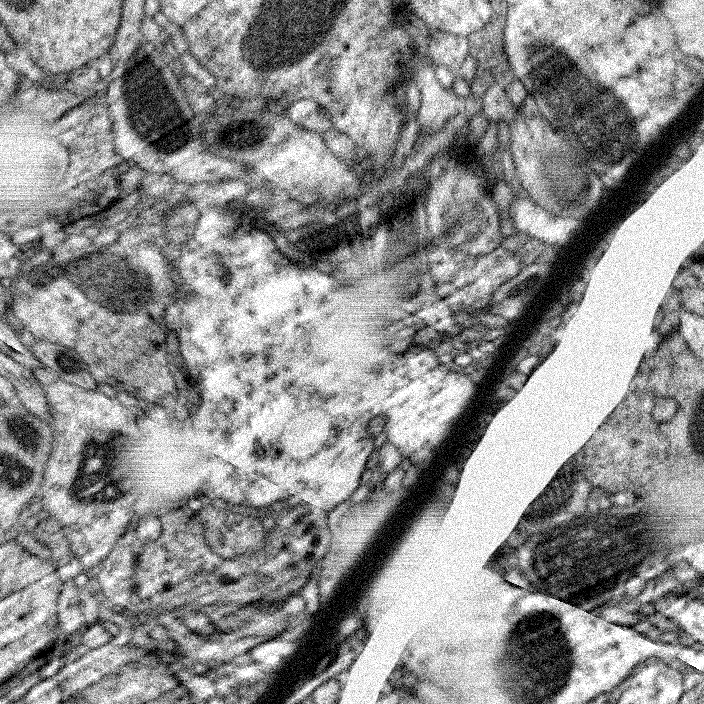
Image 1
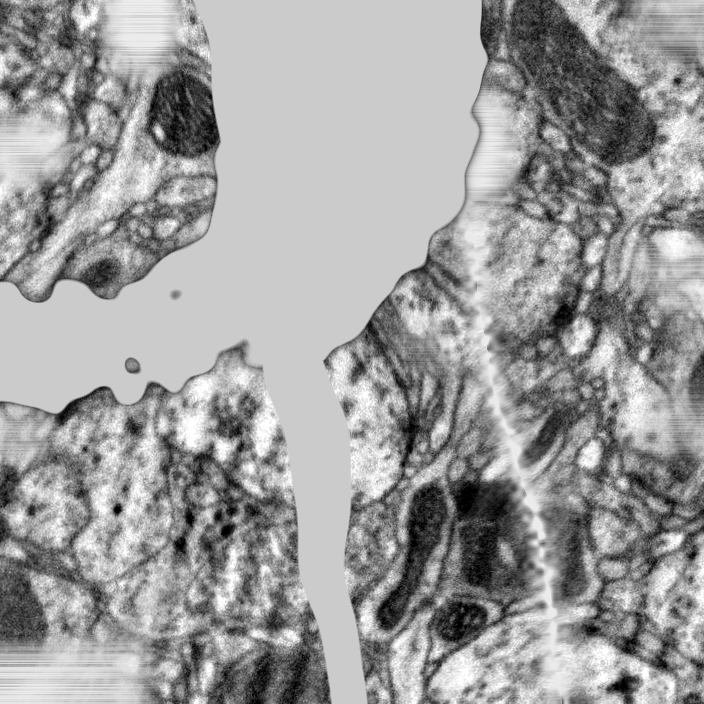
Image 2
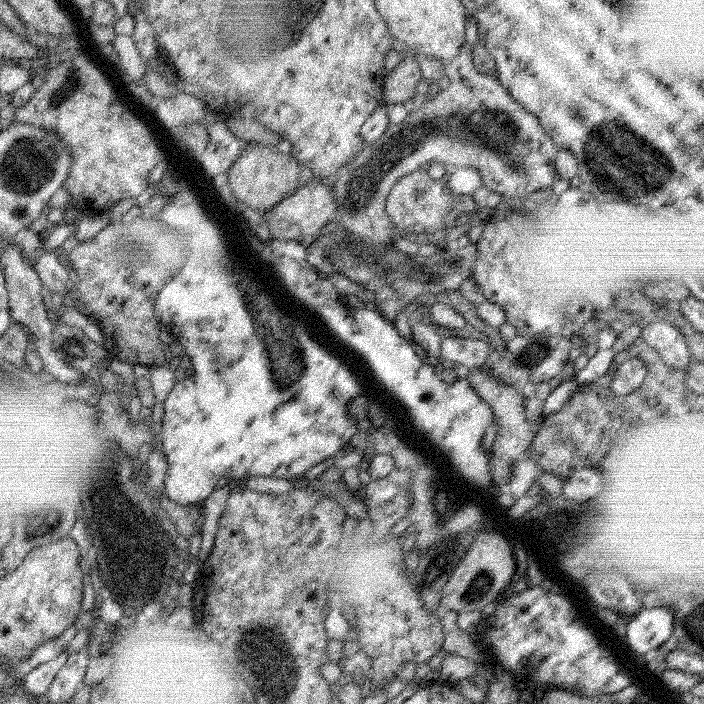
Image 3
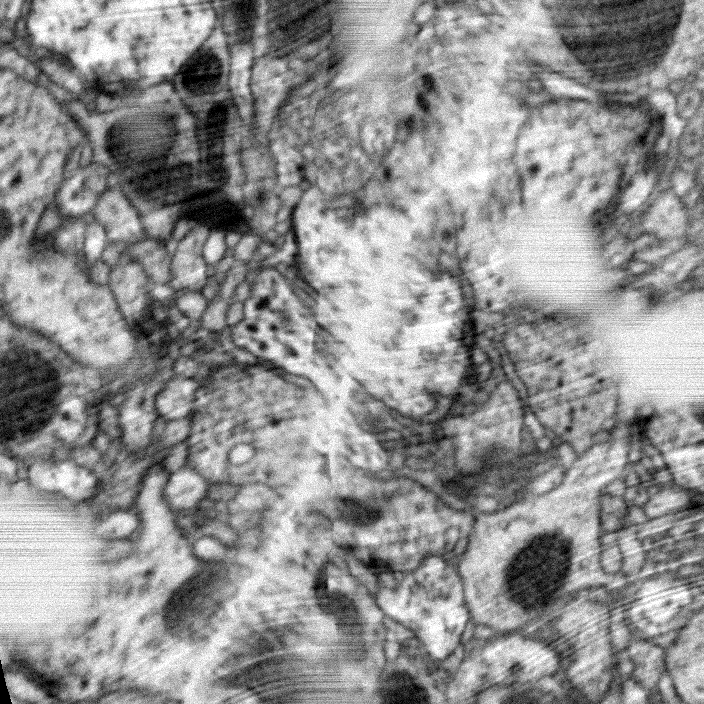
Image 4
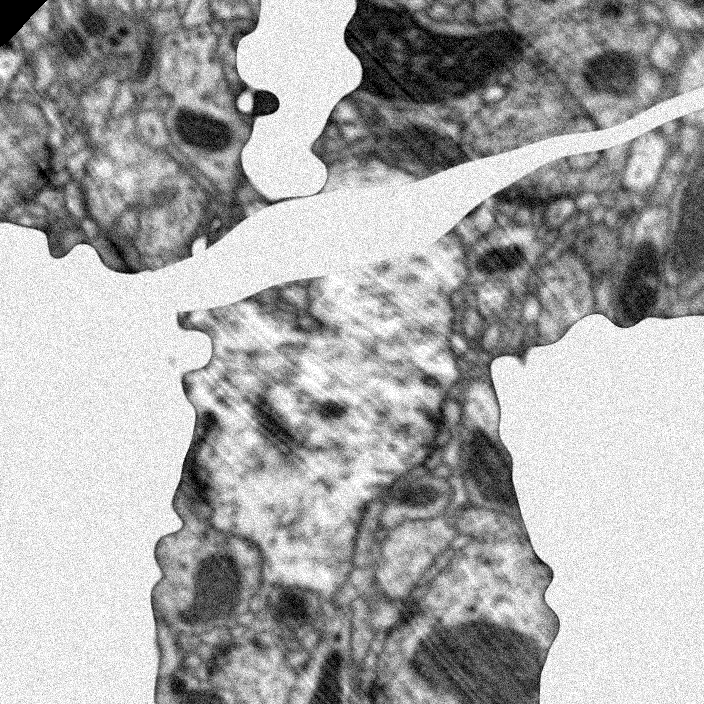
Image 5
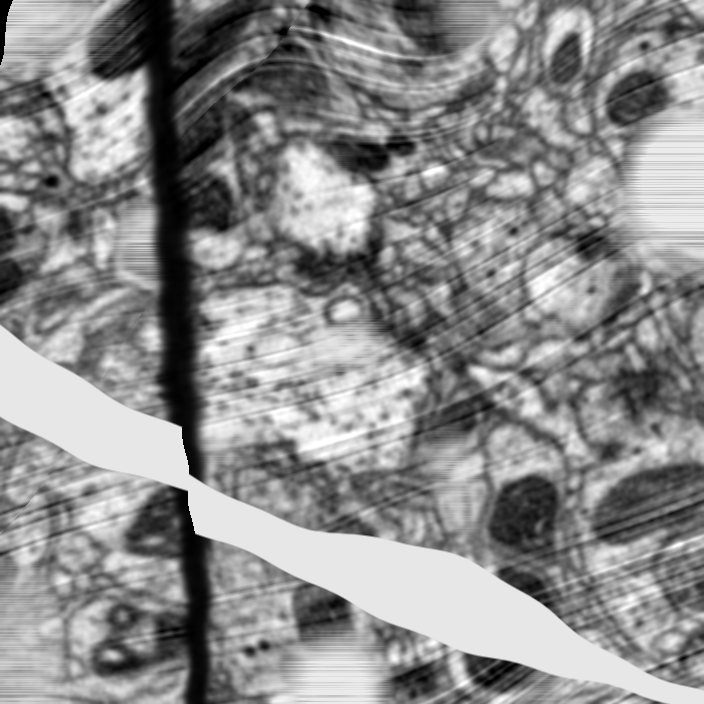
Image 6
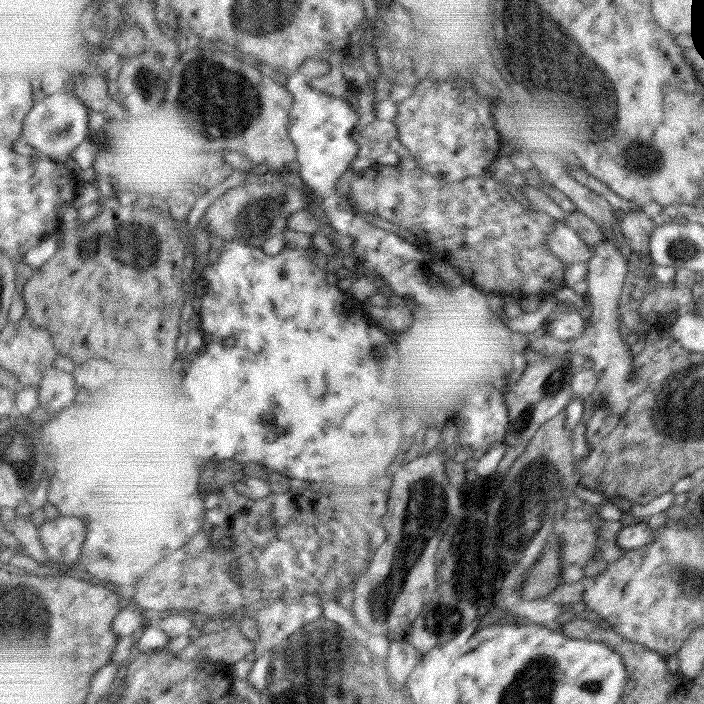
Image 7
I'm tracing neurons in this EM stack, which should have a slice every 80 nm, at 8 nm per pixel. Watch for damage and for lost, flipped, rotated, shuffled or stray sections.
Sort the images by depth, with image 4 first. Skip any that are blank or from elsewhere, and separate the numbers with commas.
4, 2, 7, 6, 1, 5, 3

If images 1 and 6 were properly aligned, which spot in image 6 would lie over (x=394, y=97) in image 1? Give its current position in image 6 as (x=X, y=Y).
(x=616, y=367)

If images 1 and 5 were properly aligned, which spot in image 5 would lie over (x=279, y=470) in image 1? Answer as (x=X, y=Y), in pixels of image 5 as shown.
(x=221, y=352)

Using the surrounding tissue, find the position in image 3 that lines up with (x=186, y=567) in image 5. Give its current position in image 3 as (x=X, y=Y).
(x=118, y=293)

